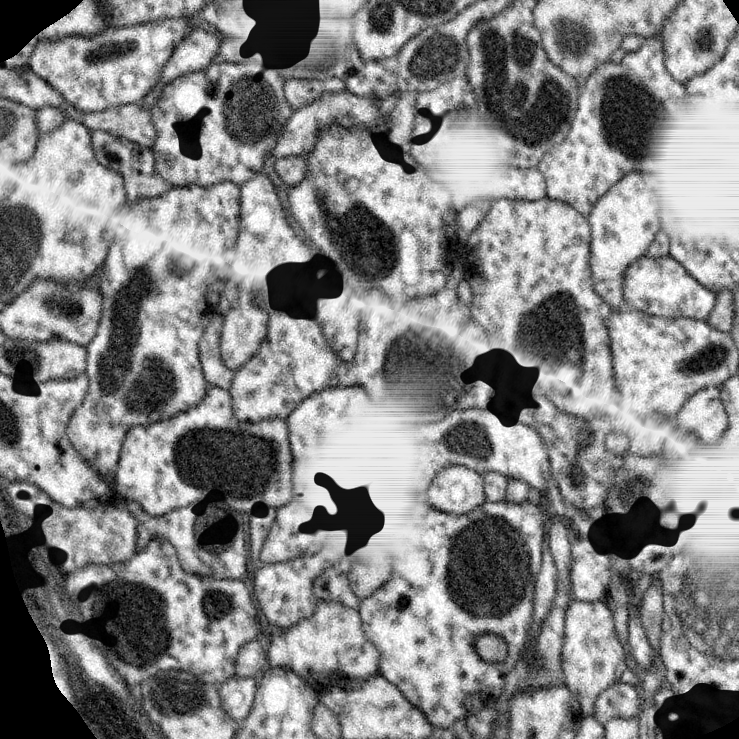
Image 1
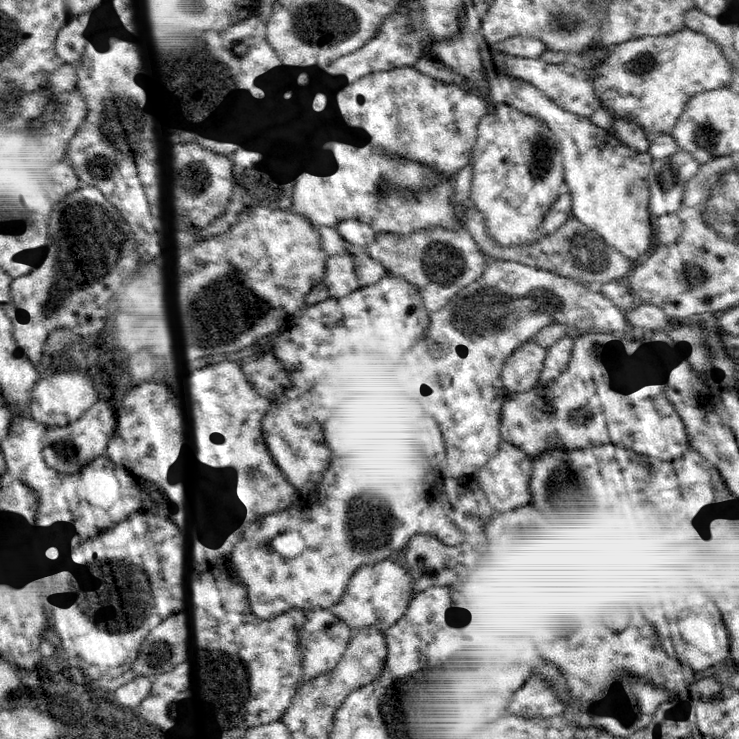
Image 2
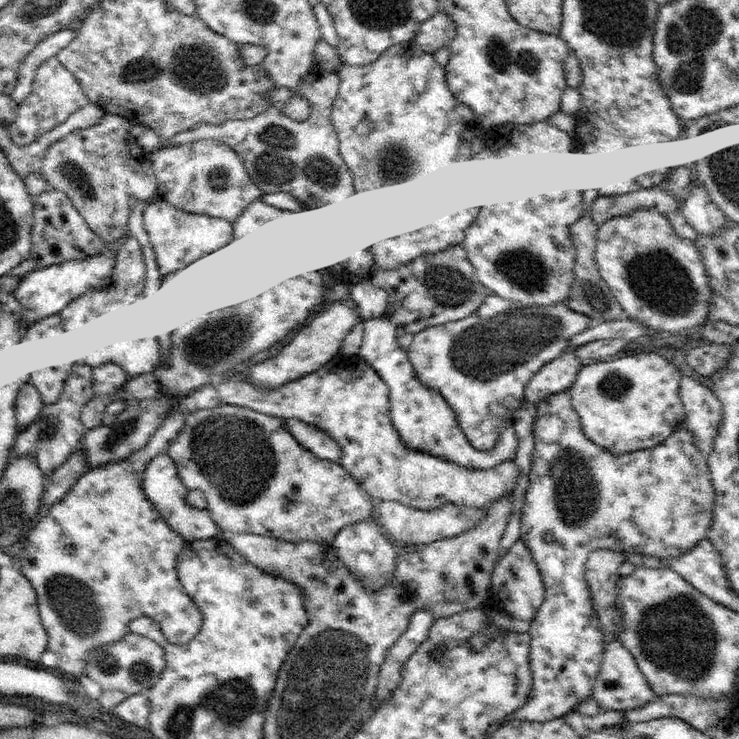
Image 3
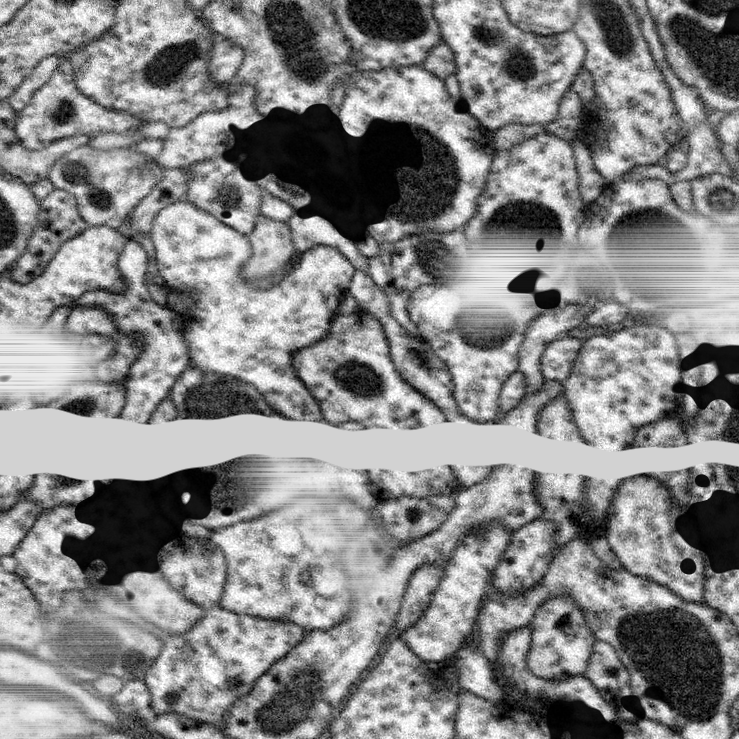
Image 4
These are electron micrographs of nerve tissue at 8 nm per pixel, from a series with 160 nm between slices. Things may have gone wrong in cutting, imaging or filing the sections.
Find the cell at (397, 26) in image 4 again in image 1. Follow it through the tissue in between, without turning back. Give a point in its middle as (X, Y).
(632, 116)

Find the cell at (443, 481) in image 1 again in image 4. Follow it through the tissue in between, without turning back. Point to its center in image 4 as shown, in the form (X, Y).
(558, 358)

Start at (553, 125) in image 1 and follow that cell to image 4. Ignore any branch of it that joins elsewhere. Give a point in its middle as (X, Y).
(154, 60)

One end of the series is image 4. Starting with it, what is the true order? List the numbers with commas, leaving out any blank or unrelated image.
4, 3, 2, 1

